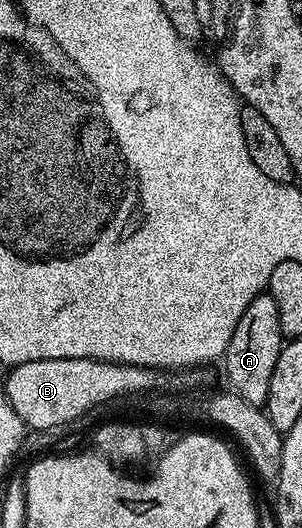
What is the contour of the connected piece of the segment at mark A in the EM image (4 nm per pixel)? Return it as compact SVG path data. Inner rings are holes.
M266 291L247 303L247 311L239 315L239 323L235 323L231 343L227 343L223 364L225 377L229 380L228 388L249 404L264 406L267 391L271 391L271 374L275 371L275 363L279 363L282 344L279 309L275 307L273 296Z

